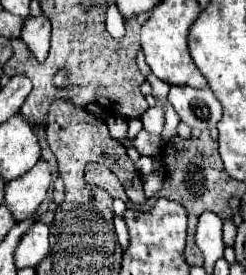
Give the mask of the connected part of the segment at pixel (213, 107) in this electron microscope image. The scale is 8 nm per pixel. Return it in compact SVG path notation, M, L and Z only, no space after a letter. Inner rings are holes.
M170 87L168 101L190 129L212 129L222 117L222 105L210 87Z

